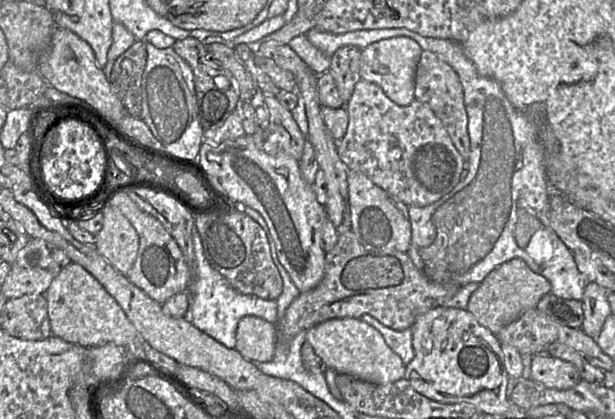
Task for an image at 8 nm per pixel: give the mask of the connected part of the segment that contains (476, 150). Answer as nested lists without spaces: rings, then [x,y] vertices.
[[[313,27],[306,33],[306,36],[312,45],[329,58],[343,46],[356,46],[362,50],[383,39],[405,36],[415,40],[423,50],[434,52],[458,74],[464,91],[470,137],[467,176],[438,201],[428,206],[408,206],[412,241],[407,254],[423,275],[437,283],[464,286],[471,282],[481,283],[499,265],[511,259],[520,258],[533,272],[549,281],[553,295],[563,299],[582,301],[587,280],[578,270],[571,250],[550,225],[551,187],[545,171],[544,149],[537,128],[530,118],[508,100],[497,81],[478,73],[474,64],[464,55],[461,43],[448,39],[424,37],[407,28],[356,30],[333,34]]]

